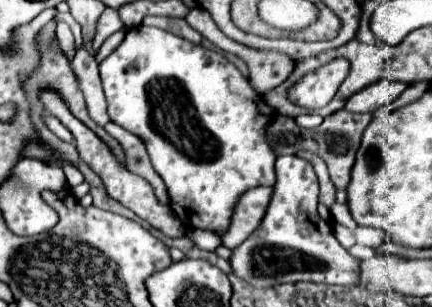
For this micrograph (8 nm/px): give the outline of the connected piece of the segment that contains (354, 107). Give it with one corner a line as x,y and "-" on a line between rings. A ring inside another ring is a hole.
383,79
383,81
377,81
375,85
369,85
367,89
361,89
359,93
351,95
345,109
351,113
375,113
383,105
397,99
405,89
407,89
407,85
403,85
401,81

